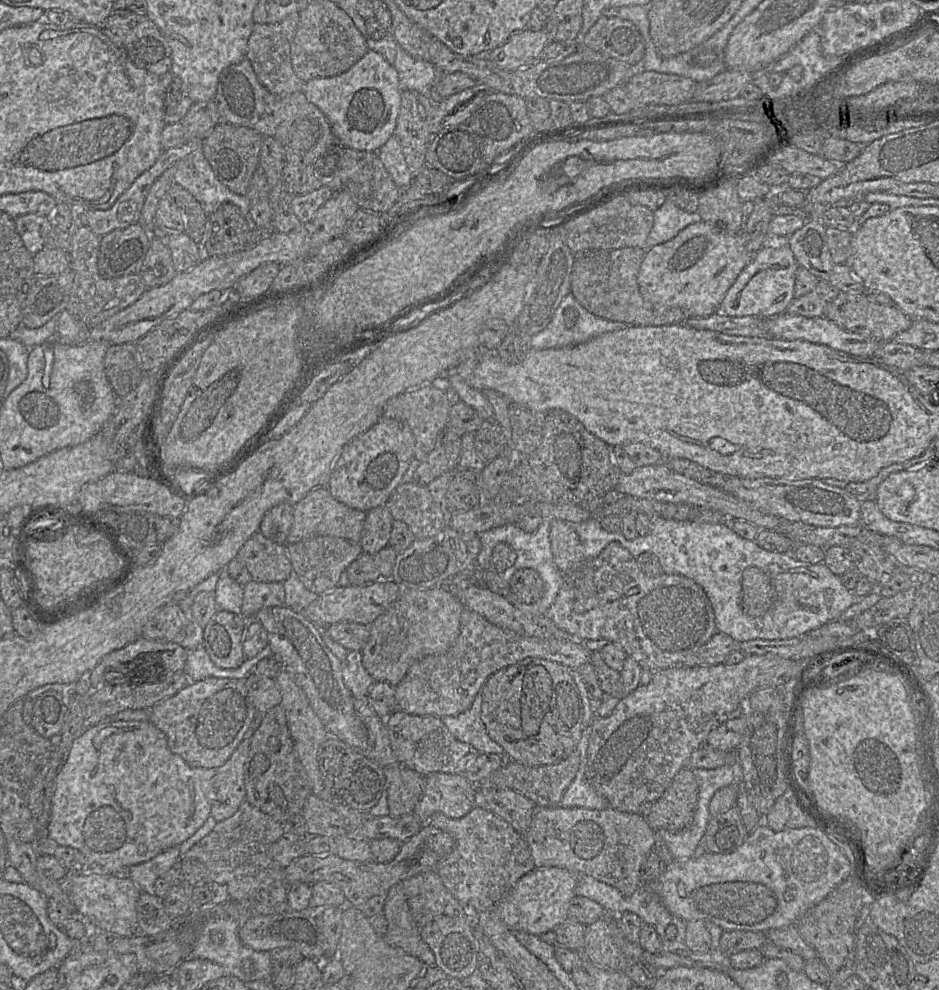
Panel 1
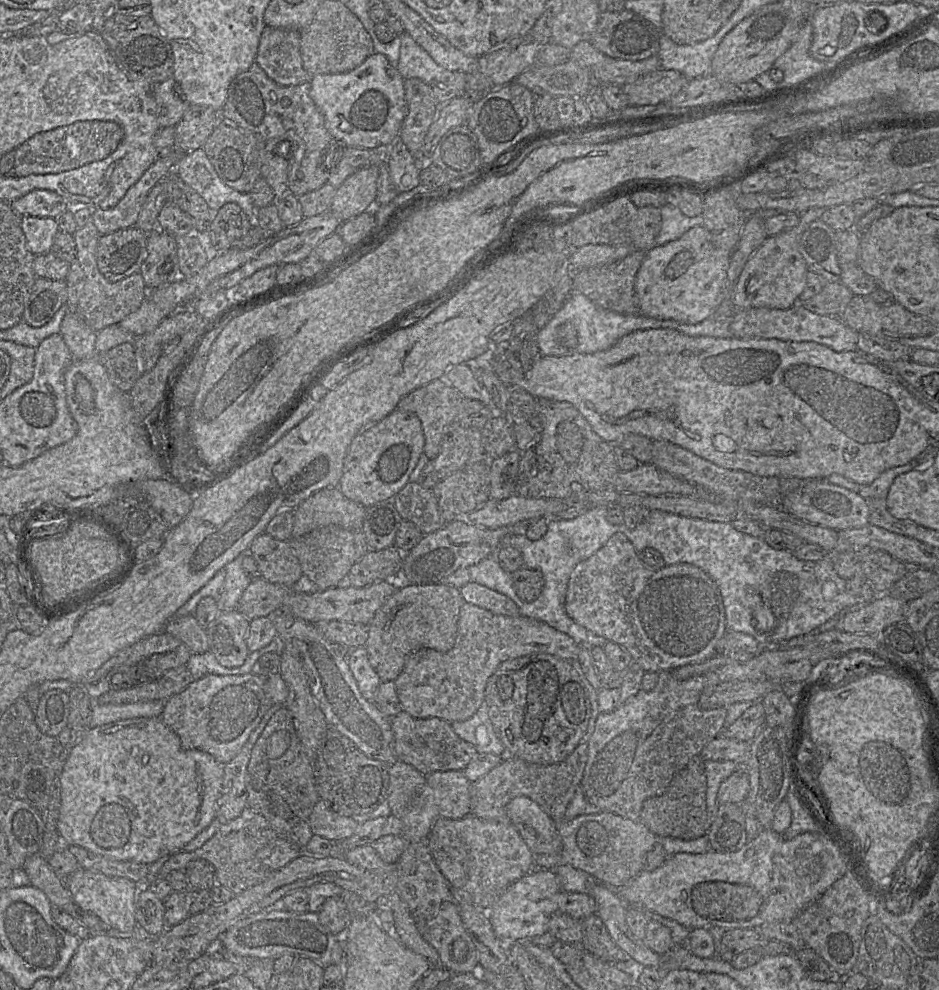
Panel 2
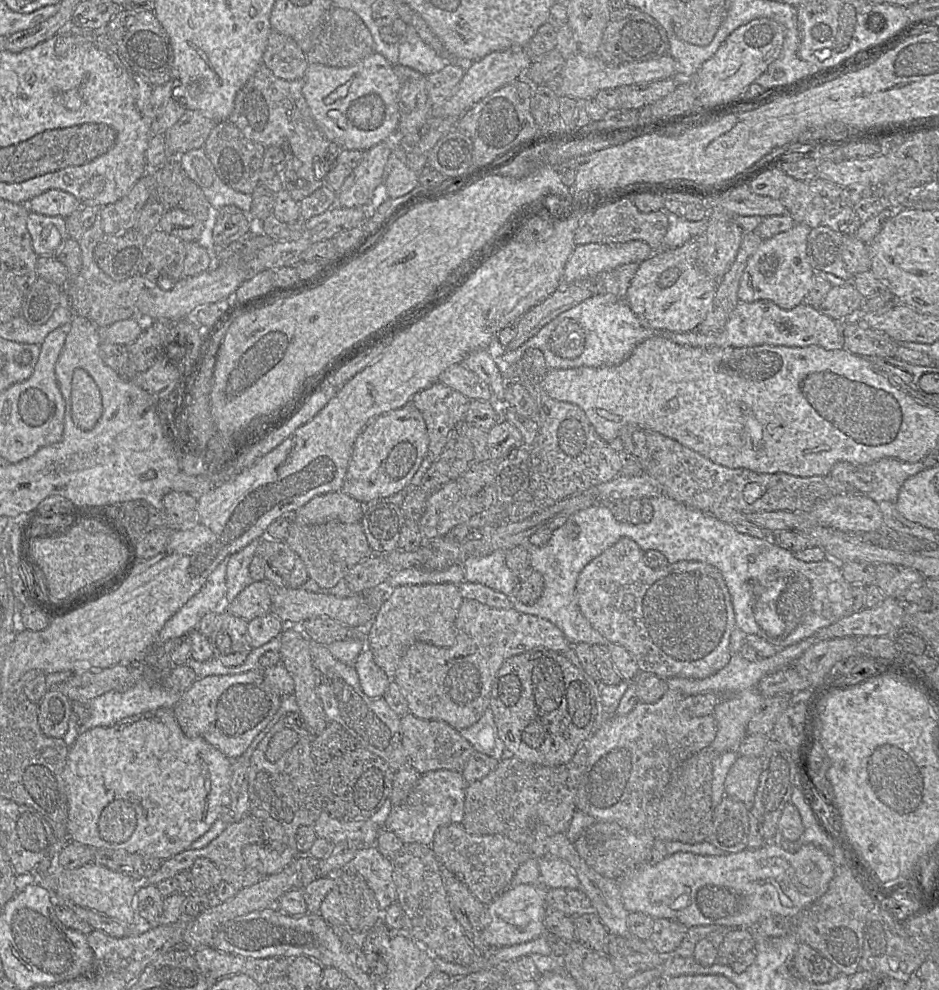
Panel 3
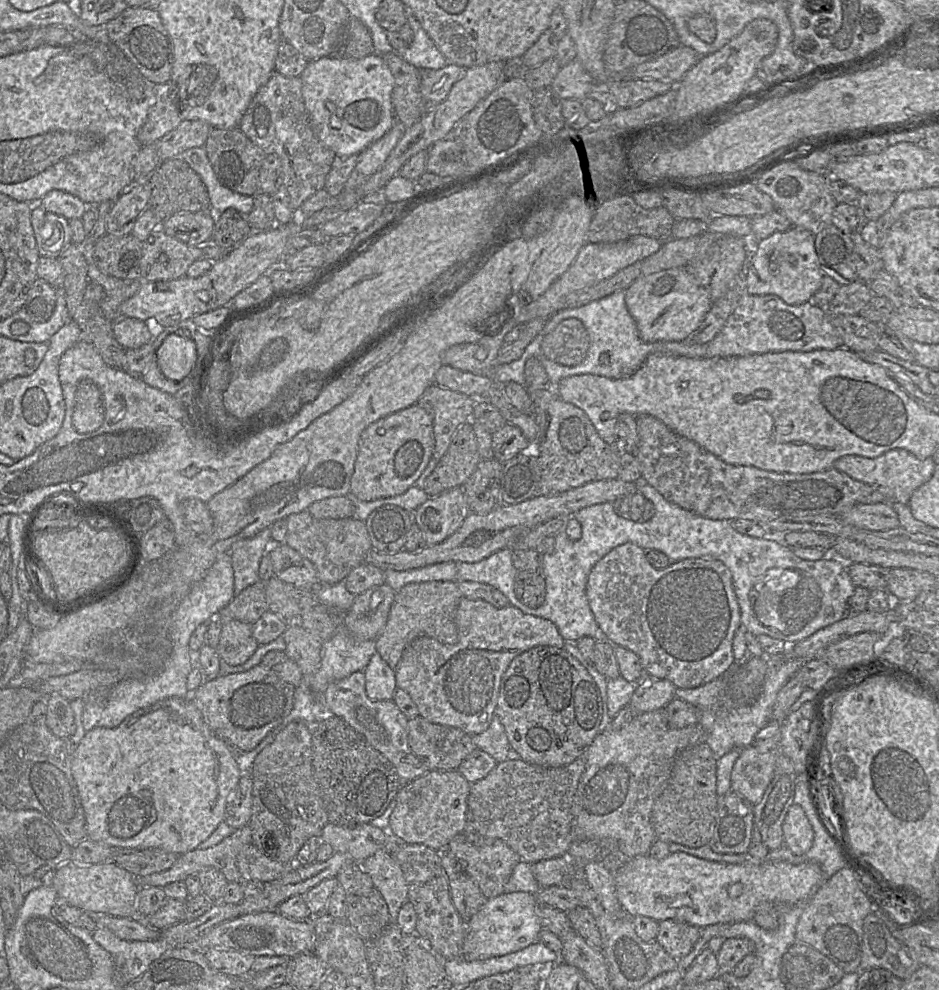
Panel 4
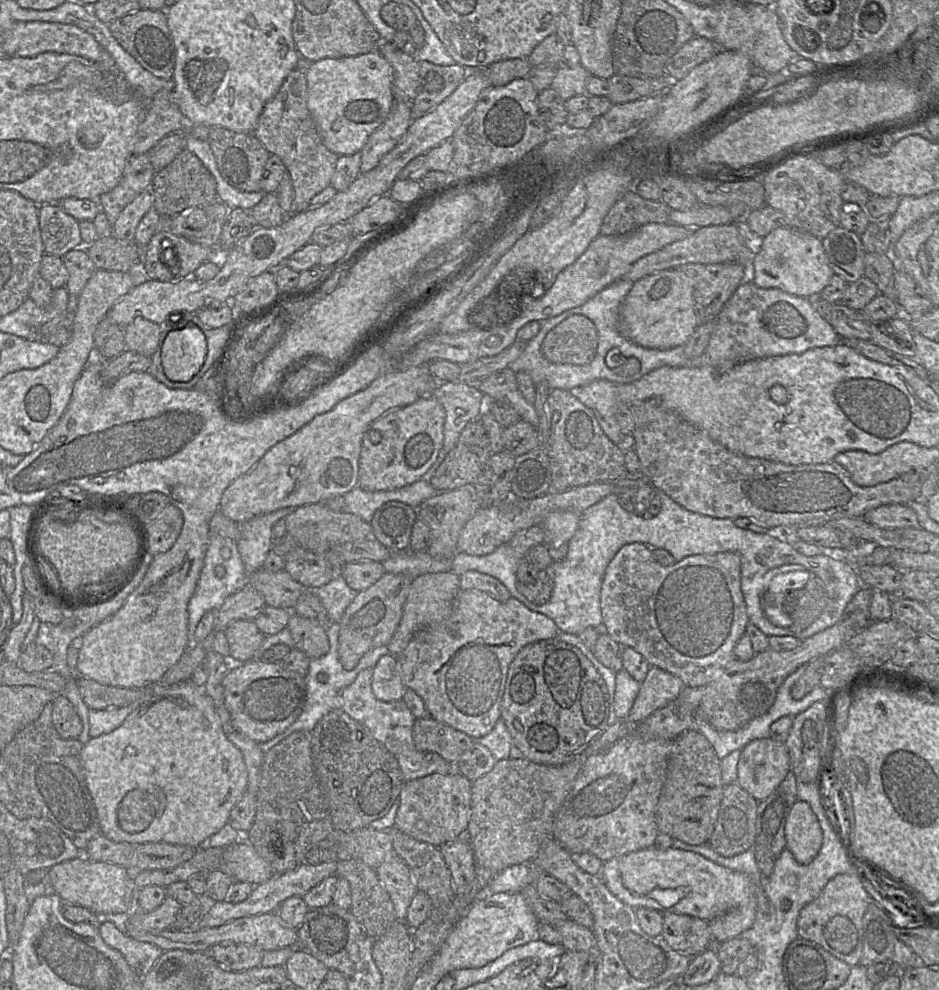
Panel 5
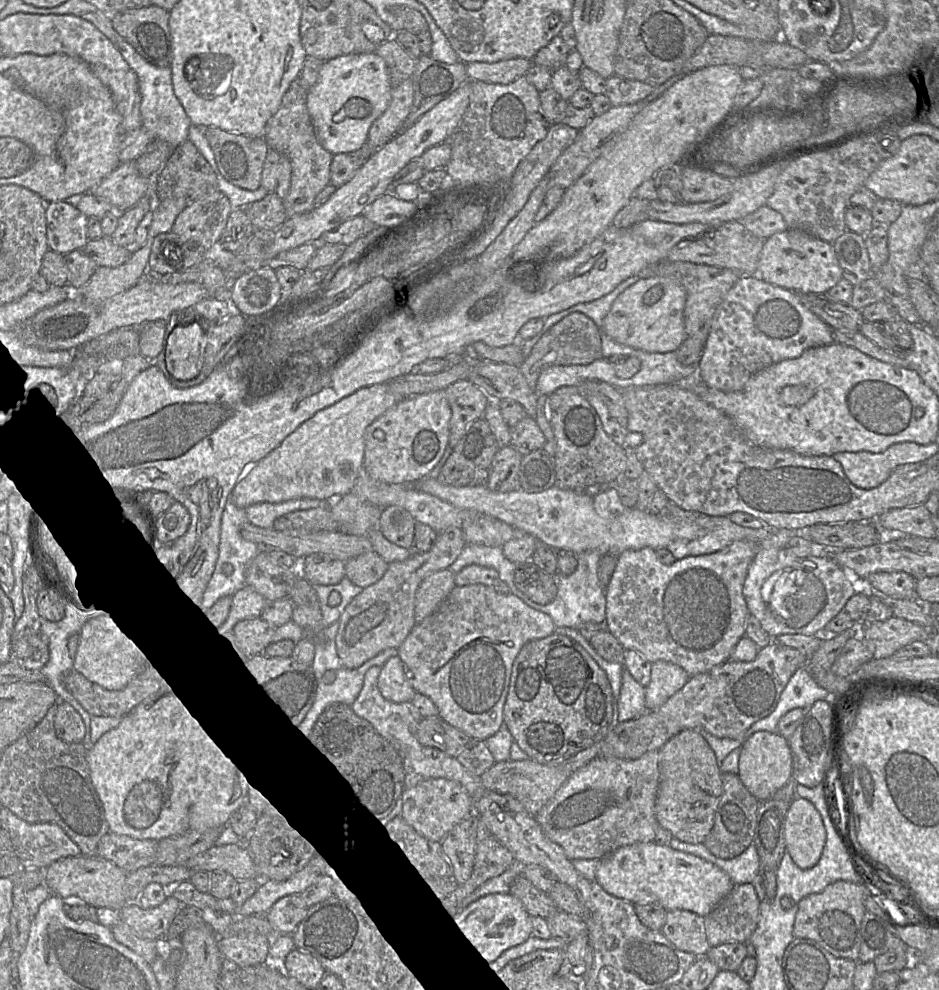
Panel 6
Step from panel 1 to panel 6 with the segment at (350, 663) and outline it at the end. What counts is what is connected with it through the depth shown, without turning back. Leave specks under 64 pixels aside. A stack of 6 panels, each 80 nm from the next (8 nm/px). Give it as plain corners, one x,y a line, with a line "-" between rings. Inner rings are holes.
398,656
389,658
381,667
378,688
385,699
395,703
411,702
416,693
406,679
403,663

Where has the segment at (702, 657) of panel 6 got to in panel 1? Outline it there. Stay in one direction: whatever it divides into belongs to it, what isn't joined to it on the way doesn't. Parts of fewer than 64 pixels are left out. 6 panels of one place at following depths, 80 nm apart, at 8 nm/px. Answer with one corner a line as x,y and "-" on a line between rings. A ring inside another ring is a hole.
619,542
610,543
597,557
564,574
561,588
546,617
558,628
580,639
610,641
642,668
653,671
679,665
717,633
713,607
699,584
680,574
646,575
637,559

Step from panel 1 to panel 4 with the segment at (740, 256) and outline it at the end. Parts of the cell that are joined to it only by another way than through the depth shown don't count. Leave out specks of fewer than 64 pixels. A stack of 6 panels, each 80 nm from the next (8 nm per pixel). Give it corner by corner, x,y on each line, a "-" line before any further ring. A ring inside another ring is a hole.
685,266
641,275
625,290
625,304
628,312
636,323
639,337
648,343
690,340
690,336
699,327
710,309
711,303
707,289

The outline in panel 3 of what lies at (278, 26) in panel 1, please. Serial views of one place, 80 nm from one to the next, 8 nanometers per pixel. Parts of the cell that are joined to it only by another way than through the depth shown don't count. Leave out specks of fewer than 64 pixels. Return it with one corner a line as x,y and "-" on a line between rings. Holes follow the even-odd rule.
272,30
268,35
262,64
277,78
292,81
303,79
308,60
294,40

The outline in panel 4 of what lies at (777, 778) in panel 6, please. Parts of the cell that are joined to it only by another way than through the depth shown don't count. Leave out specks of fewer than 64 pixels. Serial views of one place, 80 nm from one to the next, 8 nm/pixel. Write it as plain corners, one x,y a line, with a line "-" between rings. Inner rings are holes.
753,745
742,749
731,773
731,790
752,805
758,804
772,780
776,751
760,751

